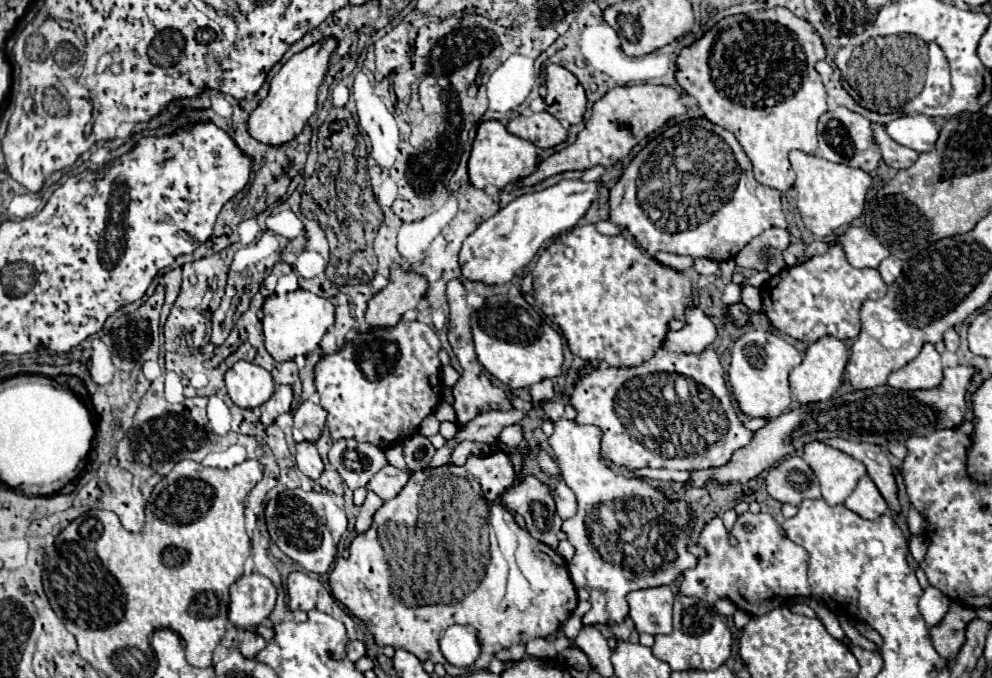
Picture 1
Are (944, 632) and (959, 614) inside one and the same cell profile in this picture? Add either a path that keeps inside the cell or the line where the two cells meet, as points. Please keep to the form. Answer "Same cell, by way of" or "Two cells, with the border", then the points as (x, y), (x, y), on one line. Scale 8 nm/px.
Same cell, by way of (951, 623)

